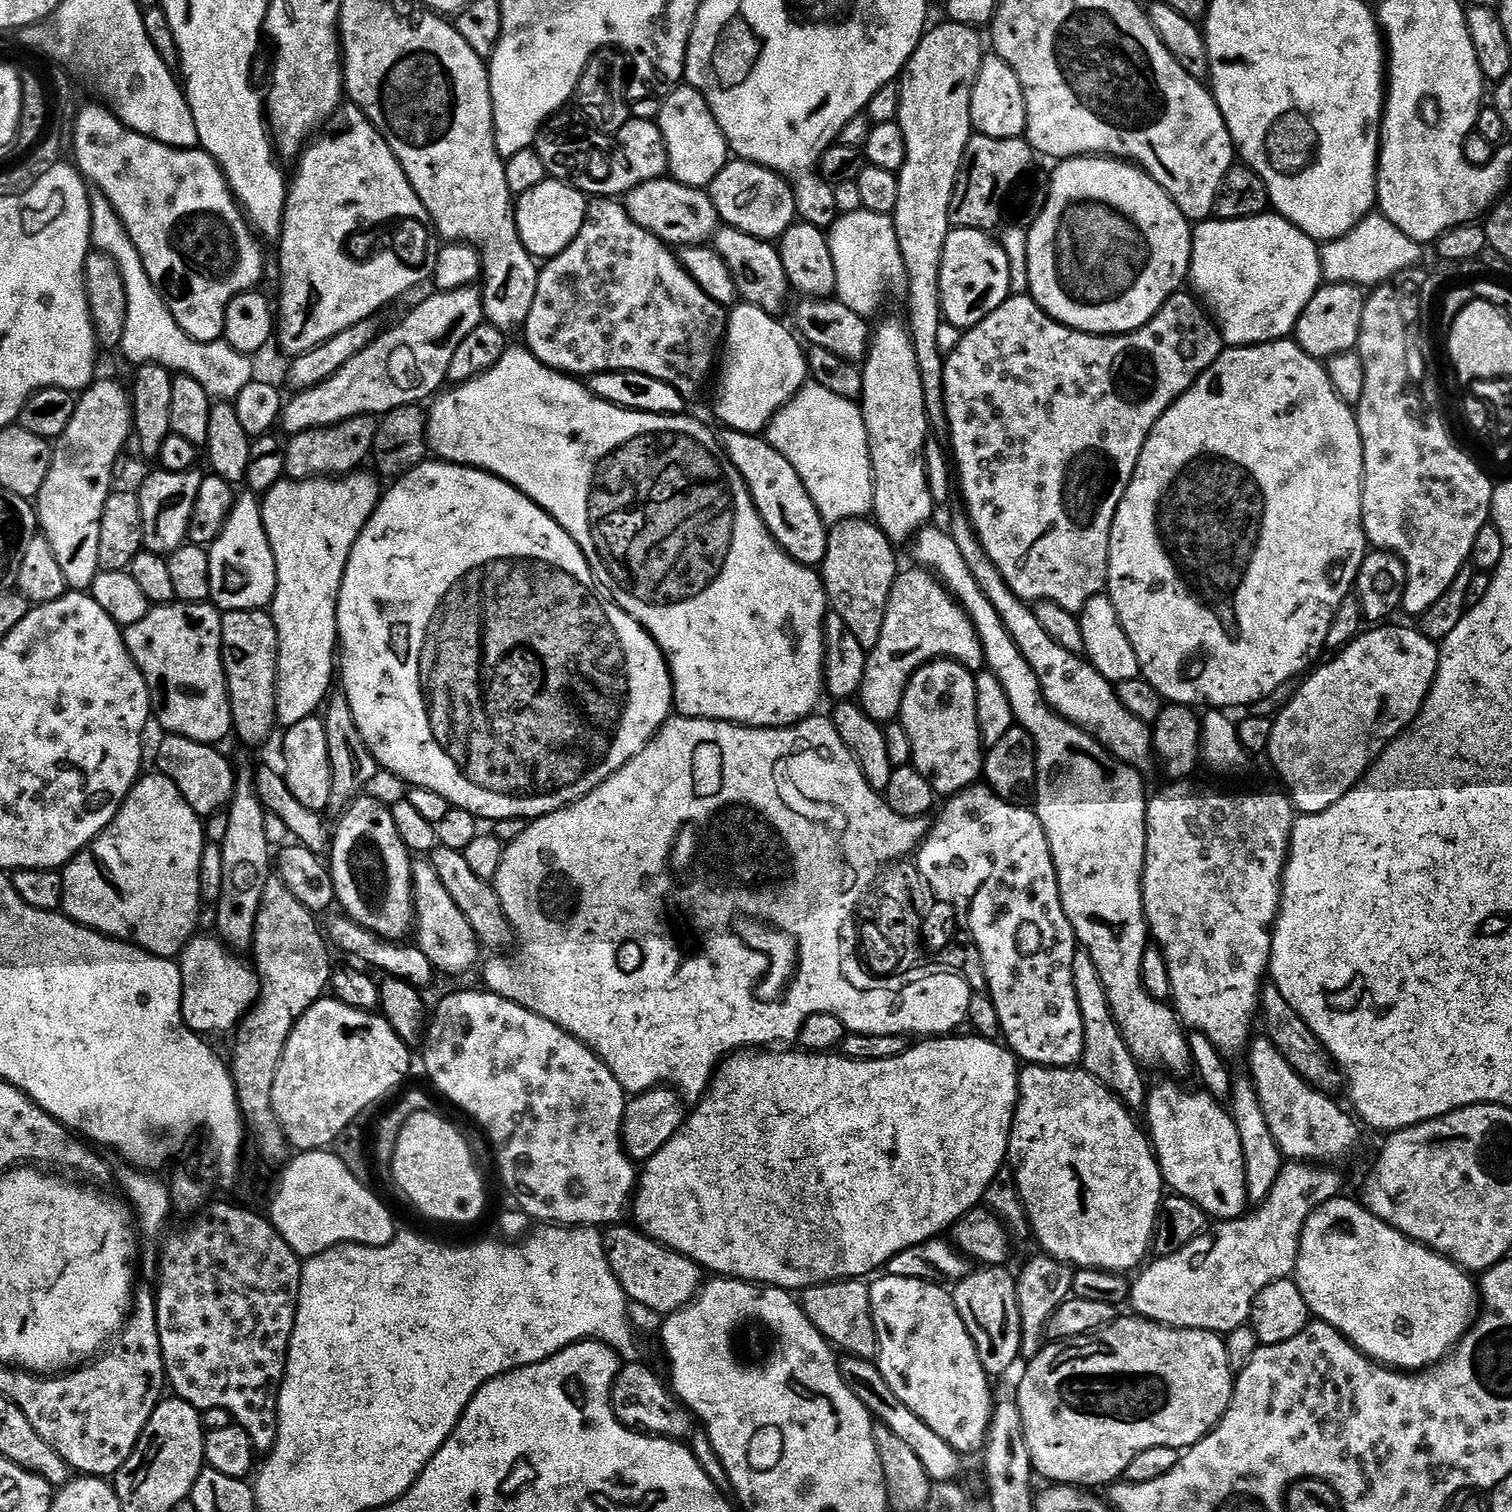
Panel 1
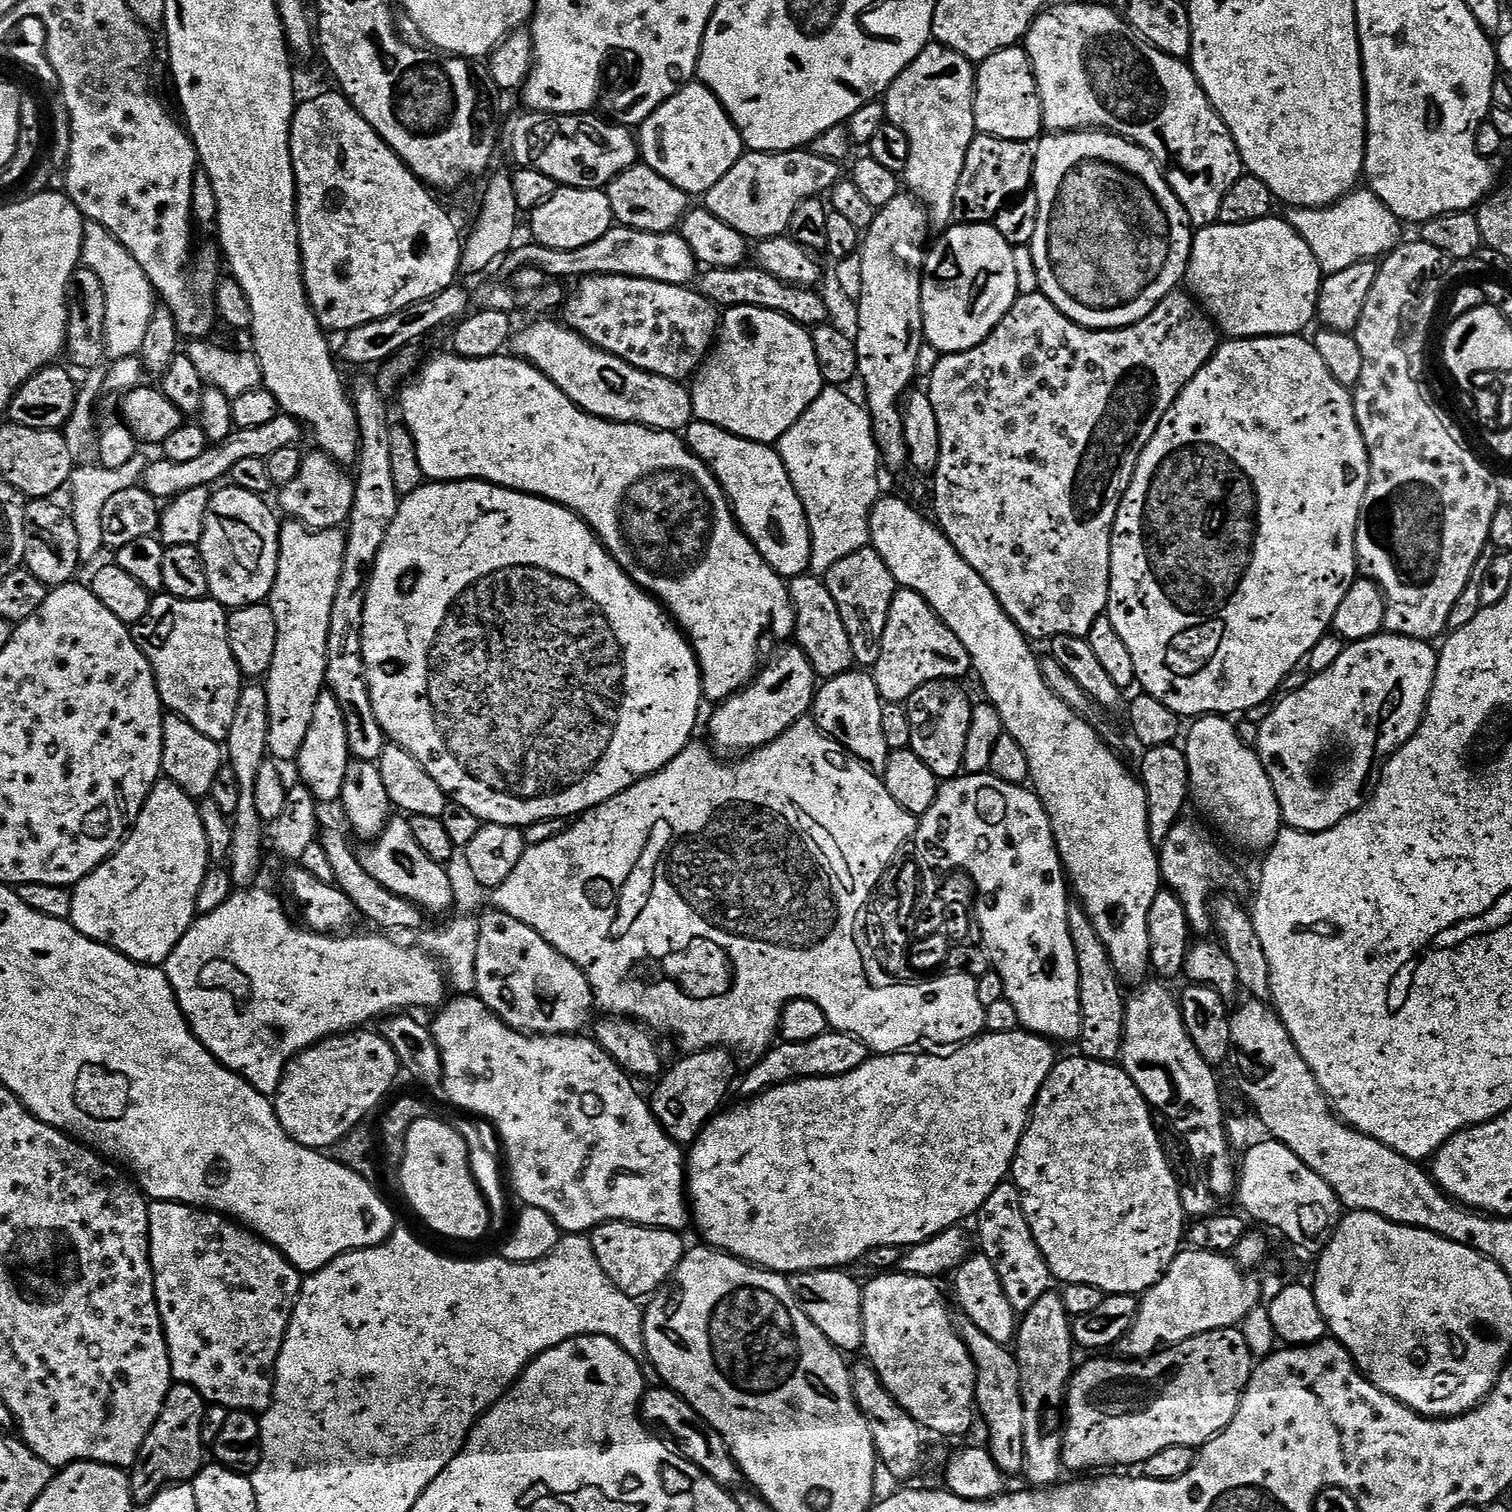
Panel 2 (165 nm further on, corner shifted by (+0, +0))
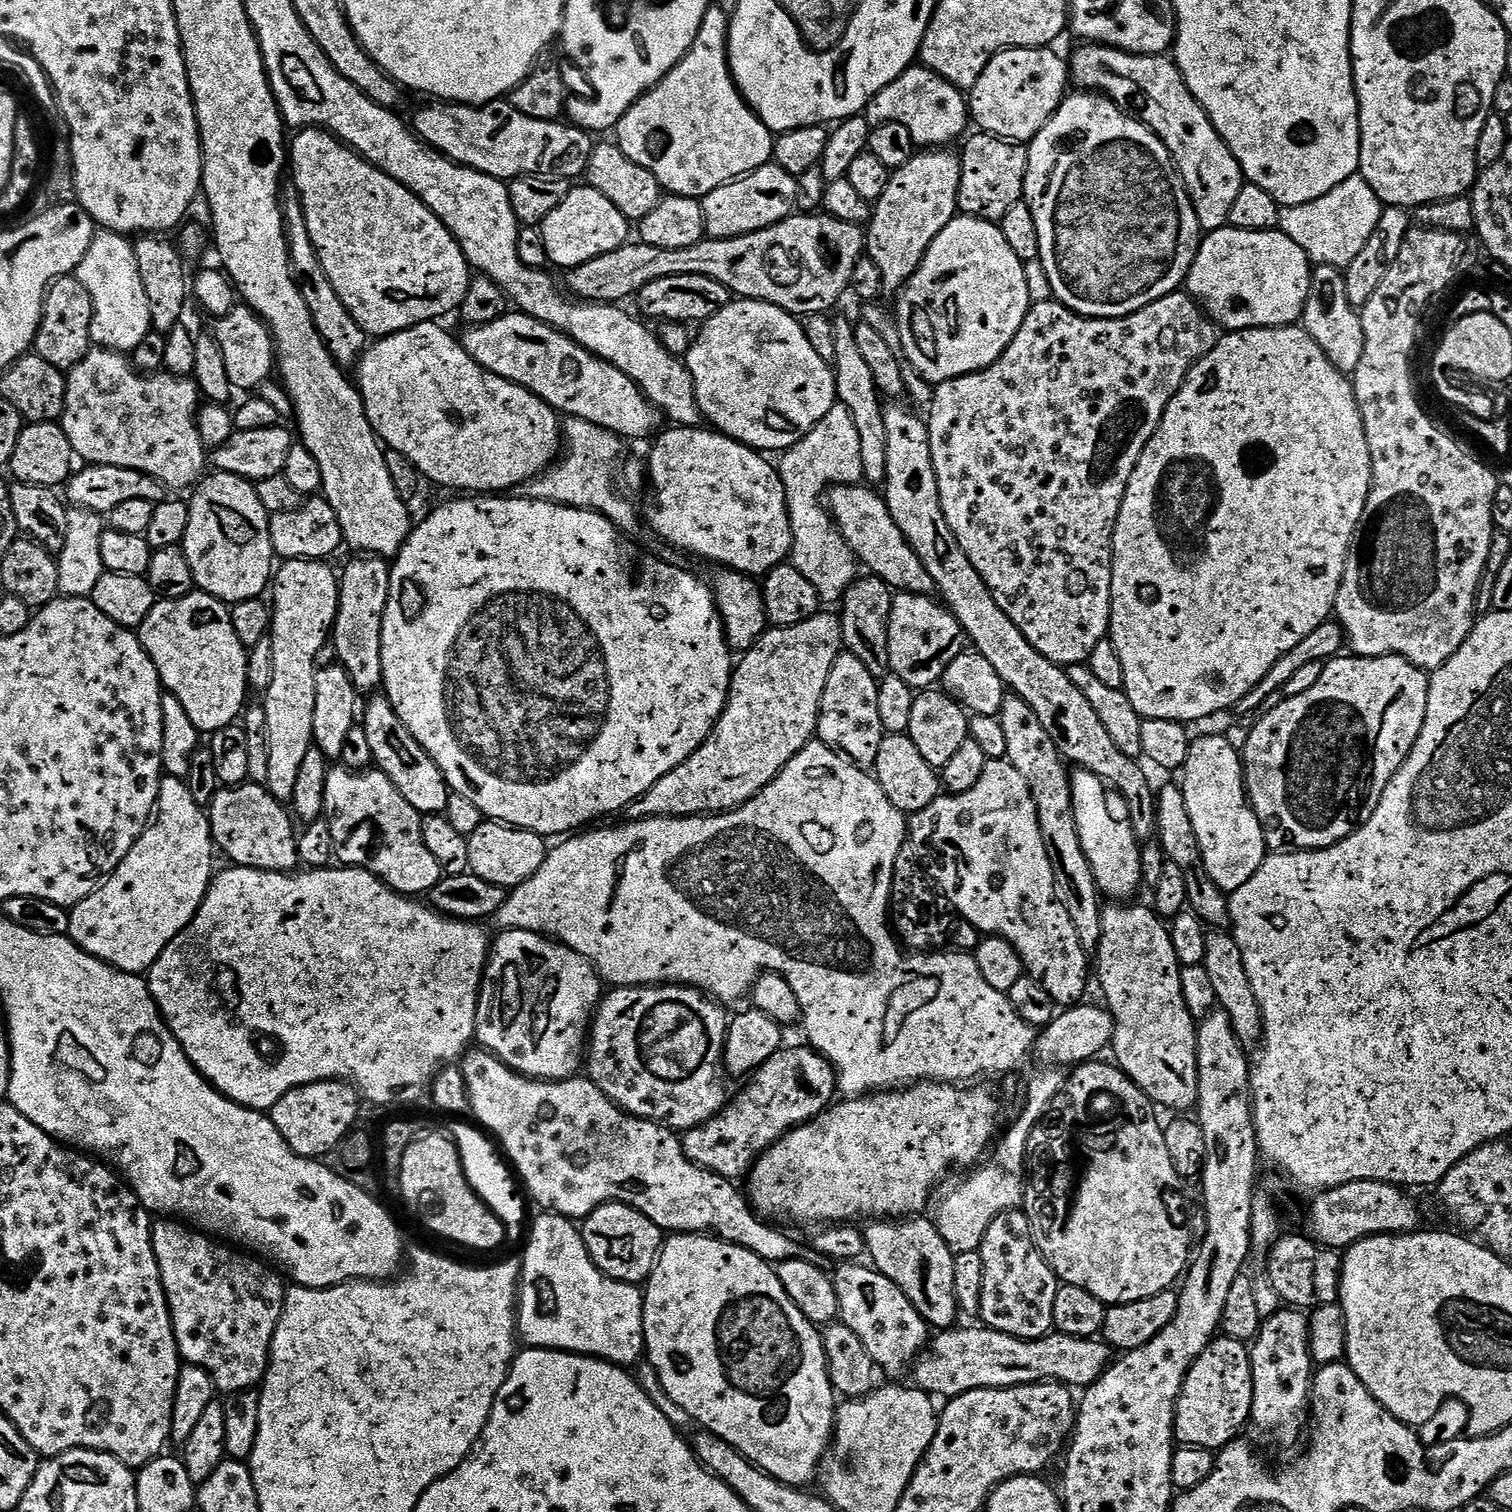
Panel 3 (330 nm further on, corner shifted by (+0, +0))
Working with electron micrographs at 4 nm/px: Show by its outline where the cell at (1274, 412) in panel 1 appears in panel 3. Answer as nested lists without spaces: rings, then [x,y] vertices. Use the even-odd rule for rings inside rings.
[[[1289,326],[1287,328],[1247,328],[1241,332],[1228,332],[1217,339],[1213,346],[1202,359],[1188,371],[1188,376],[1182,382],[1182,386],[1172,395],[1172,401],[1166,406],[1166,410],[1160,419],[1160,425],[1154,430],[1148,445],[1142,450],[1138,458],[1138,466],[1126,486],[1126,494],[1122,498],[1122,506],[1118,510],[1118,518],[1112,526],[1112,627],[1110,629],[1110,639],[1114,650],[1118,650],[1118,658],[1122,658],[1122,674],[1124,675],[1124,692],[1130,698],[1130,706],[1146,720],[1204,720],[1207,716],[1212,716],[1215,712],[1224,712],[1227,708],[1235,709],[1262,678],[1306,634],[1310,634],[1319,624],[1325,623],[1333,615],[1340,583],[1344,577],[1344,567],[1348,561],[1348,549],[1352,547],[1352,539],[1356,536],[1356,527],[1360,524],[1362,510],[1366,506],[1366,498],[1370,494],[1372,485],[1372,459],[1370,450],[1366,442],[1366,434],[1362,426],[1362,414],[1358,410],[1356,395],[1352,389],[1351,379],[1345,373],[1337,370],[1334,365],[1322,354],[1318,342],[1310,338],[1310,334],[1305,332],[1303,327]]]

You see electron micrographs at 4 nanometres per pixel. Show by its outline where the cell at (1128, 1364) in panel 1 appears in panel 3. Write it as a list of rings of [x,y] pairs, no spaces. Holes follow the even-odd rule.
[[[1221,1335],[1213,1339],[1200,1357],[1190,1366],[1184,1379],[1184,1389],[1176,1403],[1176,1435],[1181,1445],[1189,1448],[1225,1448],[1241,1435],[1251,1421],[1254,1402],[1252,1357],[1243,1340],[1231,1340]]]

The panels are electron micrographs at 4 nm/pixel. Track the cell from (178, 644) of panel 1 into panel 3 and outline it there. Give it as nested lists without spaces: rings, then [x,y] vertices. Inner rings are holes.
[[[193,590],[189,596],[177,600],[157,599],[150,614],[138,629],[140,644],[148,651],[148,656],[160,675],[163,691],[182,702],[182,710],[194,722],[202,734],[211,734],[226,726],[237,723],[249,703],[248,654],[249,649],[238,638],[234,630],[229,605],[210,594]]]

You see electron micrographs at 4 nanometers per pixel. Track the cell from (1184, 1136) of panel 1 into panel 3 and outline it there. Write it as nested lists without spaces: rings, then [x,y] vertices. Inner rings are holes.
[[[1112,902],[1109,905],[1100,913],[1102,934],[1100,943],[1094,949],[1094,972],[1100,975],[1100,988],[1108,999],[1106,1007],[1116,1023],[1110,1045],[1111,1051],[1116,1051],[1115,1063],[1121,1072],[1125,1072],[1148,1095],[1153,1105],[1161,1109],[1173,1108],[1176,1114],[1187,1113],[1195,1109],[1198,1098],[1198,1024],[1183,1000],[1180,977],[1182,967],[1174,952],[1169,925],[1151,907],[1127,908],[1129,905],[1124,902]]]

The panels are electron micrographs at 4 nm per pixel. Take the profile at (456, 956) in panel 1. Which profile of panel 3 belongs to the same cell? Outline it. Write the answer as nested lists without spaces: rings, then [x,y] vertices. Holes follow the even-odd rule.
[[[336,766],[331,769],[326,778],[326,794],[324,795],[324,814],[323,819],[327,821],[330,834],[334,838],[334,856],[341,865],[349,868],[365,868],[368,872],[372,872],[380,879],[383,884],[387,884],[389,888],[393,888],[396,892],[403,892],[406,896],[413,898],[419,897],[421,894],[427,894],[442,879],[442,873],[438,866],[438,861],[434,858],[434,854],[430,854],[430,850],[426,850],[426,846],[422,842],[422,819],[421,813],[414,810],[414,806],[410,806],[410,802],[406,802],[406,798],[402,798],[402,794],[394,786],[394,782],[390,782],[390,778],[386,778],[386,774],[379,770],[353,770],[343,766]]]

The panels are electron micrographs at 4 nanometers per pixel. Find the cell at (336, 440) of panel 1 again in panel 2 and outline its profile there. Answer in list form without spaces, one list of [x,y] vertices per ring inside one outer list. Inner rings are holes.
[[[312,450],[309,456],[307,453],[301,459],[298,474],[279,489],[279,511],[284,511],[285,517],[305,524],[307,528],[340,528],[347,525],[350,510],[354,506],[356,486],[353,477],[344,472],[347,471],[331,460],[325,452]]]

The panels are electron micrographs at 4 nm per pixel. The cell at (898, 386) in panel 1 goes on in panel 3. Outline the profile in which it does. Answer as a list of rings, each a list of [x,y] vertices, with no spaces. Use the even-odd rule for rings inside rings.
[[[920,150],[906,162],[906,166],[892,172],[890,182],[882,198],[875,201],[872,219],[866,225],[866,256],[881,272],[881,282],[885,293],[899,293],[924,261],[928,247],[938,238],[944,227],[956,219],[958,209],[958,186],[960,185],[960,158],[952,150]]]

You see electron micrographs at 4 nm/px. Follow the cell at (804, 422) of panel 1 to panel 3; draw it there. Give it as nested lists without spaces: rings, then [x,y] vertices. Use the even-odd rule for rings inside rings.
[[[837,402],[812,430],[780,458],[778,471],[785,487],[793,534],[790,563],[800,571],[802,578],[806,578],[806,582],[810,582],[810,586],[814,586],[825,605],[835,605],[843,601],[844,591],[858,579],[858,561],[842,538],[831,511],[823,499],[819,500],[819,496],[823,497],[837,486],[856,486],[864,480],[862,442],[858,442],[858,430],[854,430],[850,410]]]

